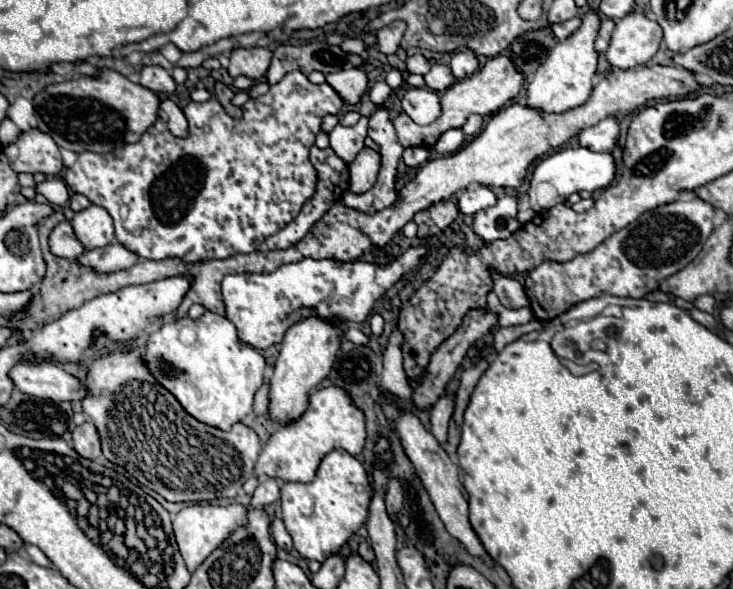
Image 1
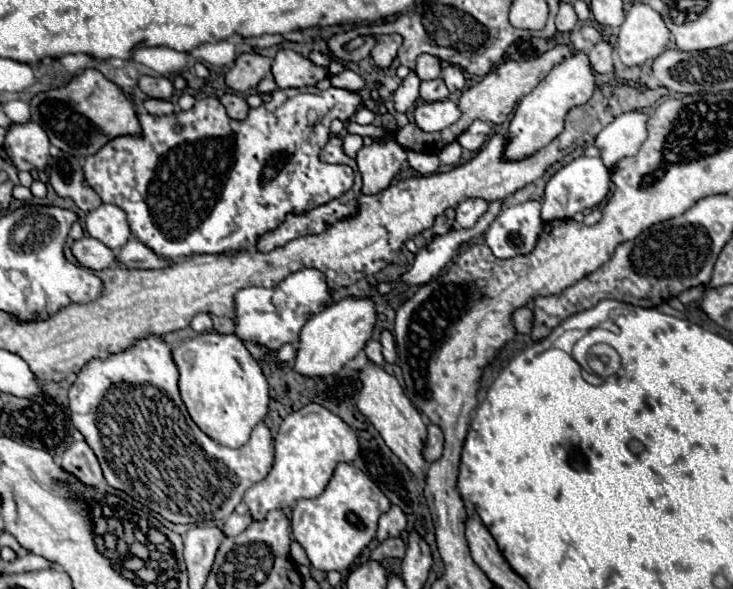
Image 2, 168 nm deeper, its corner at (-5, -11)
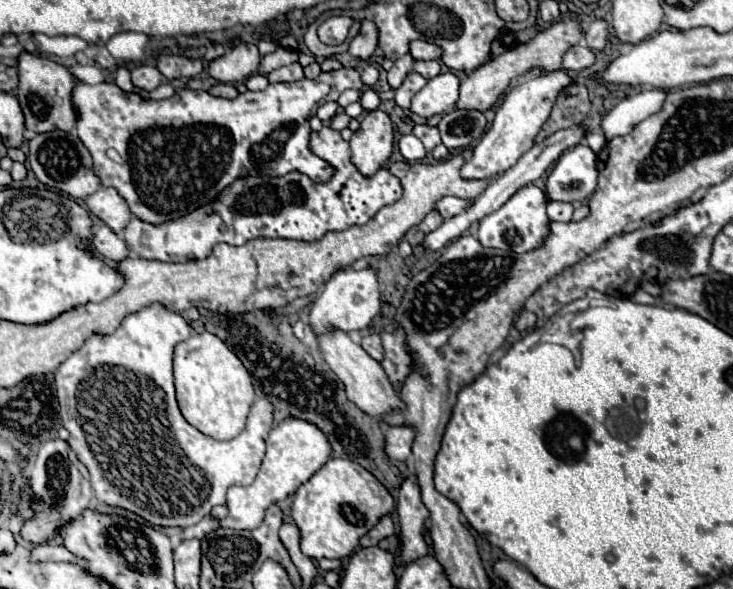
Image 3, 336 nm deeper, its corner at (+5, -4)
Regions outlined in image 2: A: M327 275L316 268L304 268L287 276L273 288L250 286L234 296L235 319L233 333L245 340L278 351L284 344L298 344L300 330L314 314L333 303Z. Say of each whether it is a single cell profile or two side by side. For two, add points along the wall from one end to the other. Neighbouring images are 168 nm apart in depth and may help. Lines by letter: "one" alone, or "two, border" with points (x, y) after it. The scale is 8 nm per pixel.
A: one

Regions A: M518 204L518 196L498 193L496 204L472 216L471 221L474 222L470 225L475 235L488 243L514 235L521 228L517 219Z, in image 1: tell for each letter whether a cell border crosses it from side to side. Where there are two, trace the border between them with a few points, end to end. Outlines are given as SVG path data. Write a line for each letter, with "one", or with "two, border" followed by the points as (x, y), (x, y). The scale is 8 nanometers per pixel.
A: one

